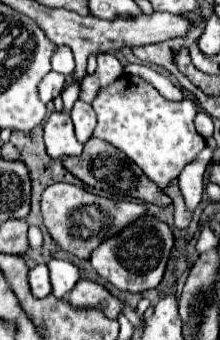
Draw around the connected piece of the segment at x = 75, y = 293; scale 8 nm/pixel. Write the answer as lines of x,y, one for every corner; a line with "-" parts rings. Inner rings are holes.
80,279
74,285
74,289
68,295
68,303
72,307
82,307
82,309
96,307
110,319
116,319
124,307
124,303
118,301
116,297
112,297
106,287
94,283
94,281
88,281
88,279

